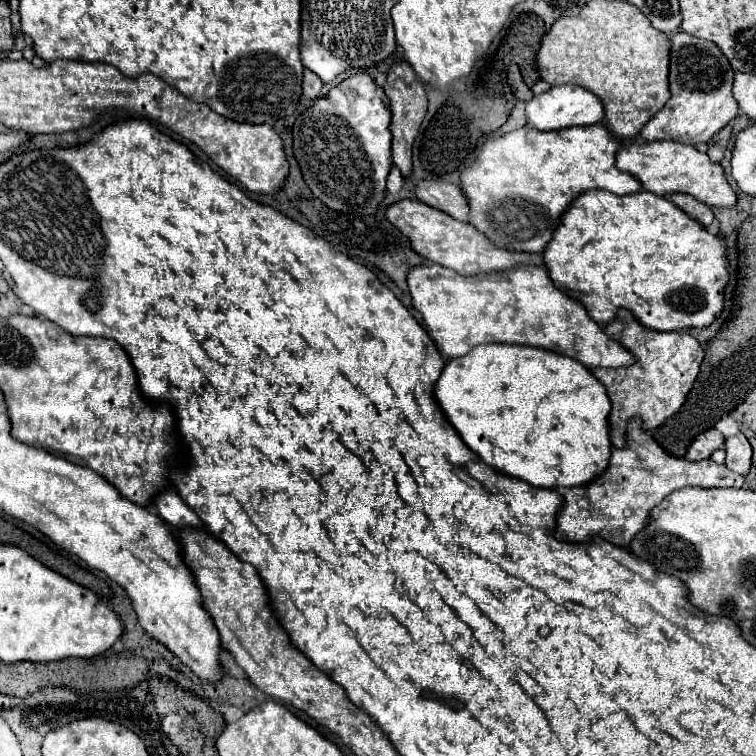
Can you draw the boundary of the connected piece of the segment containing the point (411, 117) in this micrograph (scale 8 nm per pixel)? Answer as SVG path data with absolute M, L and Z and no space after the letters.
M394 61L390 71L388 71L388 77L386 77L386 83L384 83L384 91L390 99L390 109L392 109L392 125L390 125L390 131L392 131L392 159L394 163L398 165L398 169L402 171L402 175L408 175L412 171L412 143L414 143L414 137L418 133L418 127L426 115L426 105L428 105L428 99L426 99L426 93L424 93L424 85L418 81L414 69L406 63L406 61Z

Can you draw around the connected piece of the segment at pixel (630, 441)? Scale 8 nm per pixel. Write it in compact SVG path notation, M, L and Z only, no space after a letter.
M638 419L628 421L626 447L612 449L610 463L598 479L582 487L556 487L564 497L564 505L556 515L556 539L558 541L590 541L590 535L600 535L602 539L628 547L634 535L648 521L648 513L666 495L682 487L742 487L744 477L734 475L726 465L718 465L712 459L686 461L666 455L658 443L640 427Z

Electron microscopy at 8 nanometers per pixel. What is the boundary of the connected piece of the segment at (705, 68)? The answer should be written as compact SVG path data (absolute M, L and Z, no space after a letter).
M678 33L674 37L670 37L672 41L672 51L670 51L670 91L672 97L668 99L668 103L644 125L644 129L640 131L640 135L646 141L660 141L660 139L670 139L670 141L678 141L684 145L698 145L698 143L710 143L710 139L724 127L728 125L740 111L738 101L732 95L732 83L734 83L734 71L728 63L728 59L722 55L722 51L718 51L718 47L714 47L714 43L710 41L702 41L698 37L692 35L684 35Z

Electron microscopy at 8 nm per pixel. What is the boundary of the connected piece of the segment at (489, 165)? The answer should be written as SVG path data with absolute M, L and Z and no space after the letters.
M524 125L500 137L486 139L476 161L460 173L460 189L470 207L468 223L472 223L500 249L542 253L558 227L560 215L580 193L588 189L604 189L618 195L628 195L640 189L630 175L624 171L620 173L614 167L614 151L618 151L618 141L604 125L566 127L562 131L536 131L534 127Z

